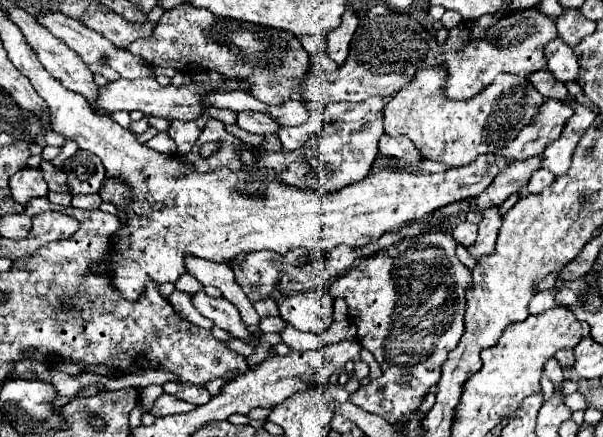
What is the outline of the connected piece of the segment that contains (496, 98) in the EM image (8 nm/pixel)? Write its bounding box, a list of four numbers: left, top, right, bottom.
[383,63,543,167]

